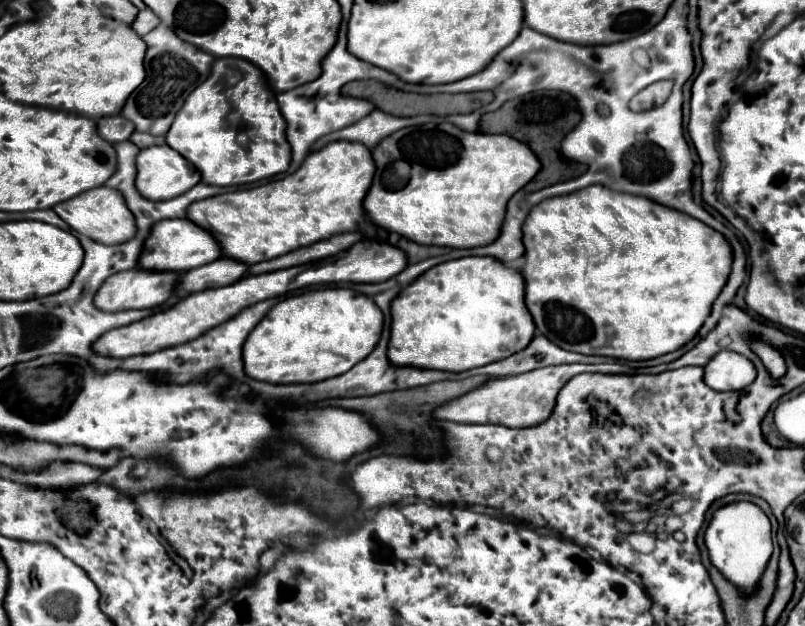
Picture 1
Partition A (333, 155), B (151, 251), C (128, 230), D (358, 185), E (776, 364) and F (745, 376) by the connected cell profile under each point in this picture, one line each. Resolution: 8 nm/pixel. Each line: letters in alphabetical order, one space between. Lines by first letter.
A D
B
C
E
F

